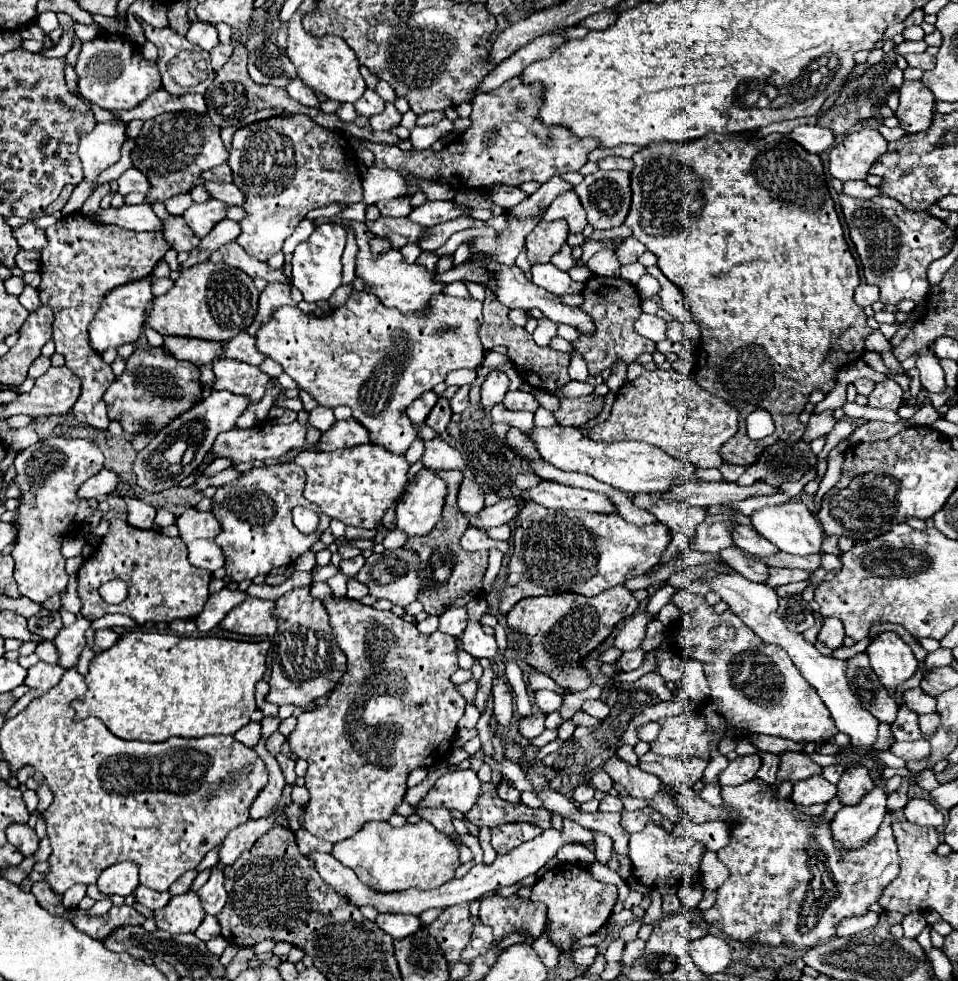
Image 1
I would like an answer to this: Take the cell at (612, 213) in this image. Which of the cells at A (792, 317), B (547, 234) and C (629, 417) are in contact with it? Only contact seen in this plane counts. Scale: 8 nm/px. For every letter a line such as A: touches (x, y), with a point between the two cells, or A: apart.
A: touches (631, 197)
B: apart
C: apart

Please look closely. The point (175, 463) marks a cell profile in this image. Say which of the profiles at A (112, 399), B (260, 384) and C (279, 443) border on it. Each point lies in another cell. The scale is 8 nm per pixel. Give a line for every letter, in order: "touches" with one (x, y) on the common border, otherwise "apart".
A: touches (183, 412)
B: touches (236, 394)
C: touches (218, 435)

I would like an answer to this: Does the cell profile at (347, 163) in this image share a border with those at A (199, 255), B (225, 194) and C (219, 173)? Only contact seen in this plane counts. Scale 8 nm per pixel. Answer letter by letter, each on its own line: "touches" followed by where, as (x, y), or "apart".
A: touches (239, 232)
B: touches (241, 192)
C: touches (230, 170)

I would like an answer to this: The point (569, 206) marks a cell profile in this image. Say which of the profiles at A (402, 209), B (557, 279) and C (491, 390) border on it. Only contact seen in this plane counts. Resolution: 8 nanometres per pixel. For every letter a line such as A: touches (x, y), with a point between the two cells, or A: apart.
A: apart
B: apart
C: apart

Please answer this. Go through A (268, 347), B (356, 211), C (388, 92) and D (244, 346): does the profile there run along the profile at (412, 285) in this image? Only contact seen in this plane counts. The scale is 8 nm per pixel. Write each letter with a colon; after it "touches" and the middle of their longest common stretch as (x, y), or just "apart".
A: touches (398, 309)
B: touches (357, 221)
C: apart
D: apart

